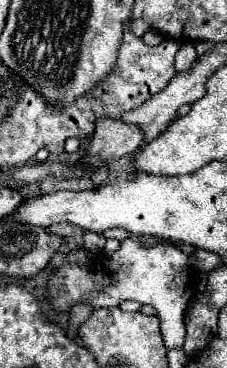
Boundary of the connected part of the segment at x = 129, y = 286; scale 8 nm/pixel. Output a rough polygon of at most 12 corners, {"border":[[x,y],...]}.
{"border":[[138,240],[48,282],[56,310],[150,304],[182,348],[194,296],[188,256]]}

